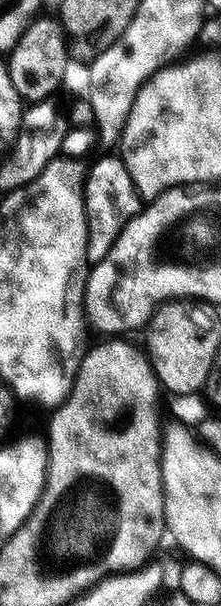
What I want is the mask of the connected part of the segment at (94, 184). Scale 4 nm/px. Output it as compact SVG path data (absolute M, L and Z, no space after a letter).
M121 157L98 158L89 163L86 171L86 188L84 191L86 204L86 227L88 228L88 244L86 245L87 263L93 264L104 260L108 252L112 252L112 244L116 244L116 236L124 232L128 220L137 216L144 202L137 188L132 184L132 176L122 163Z

